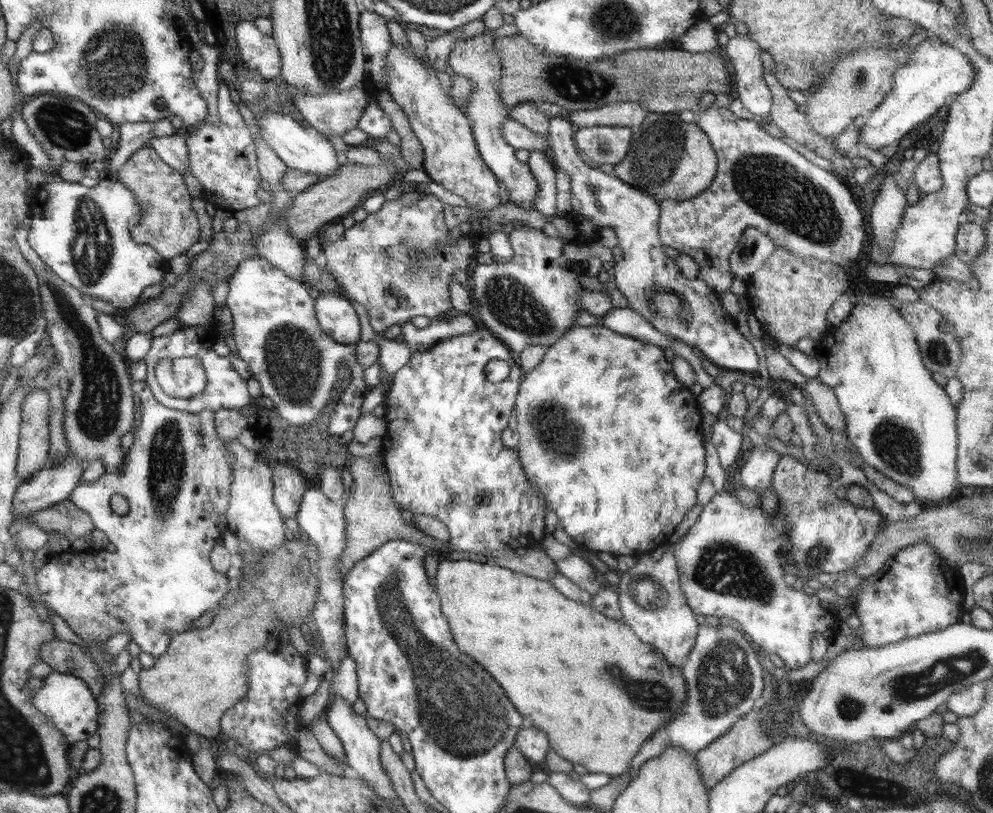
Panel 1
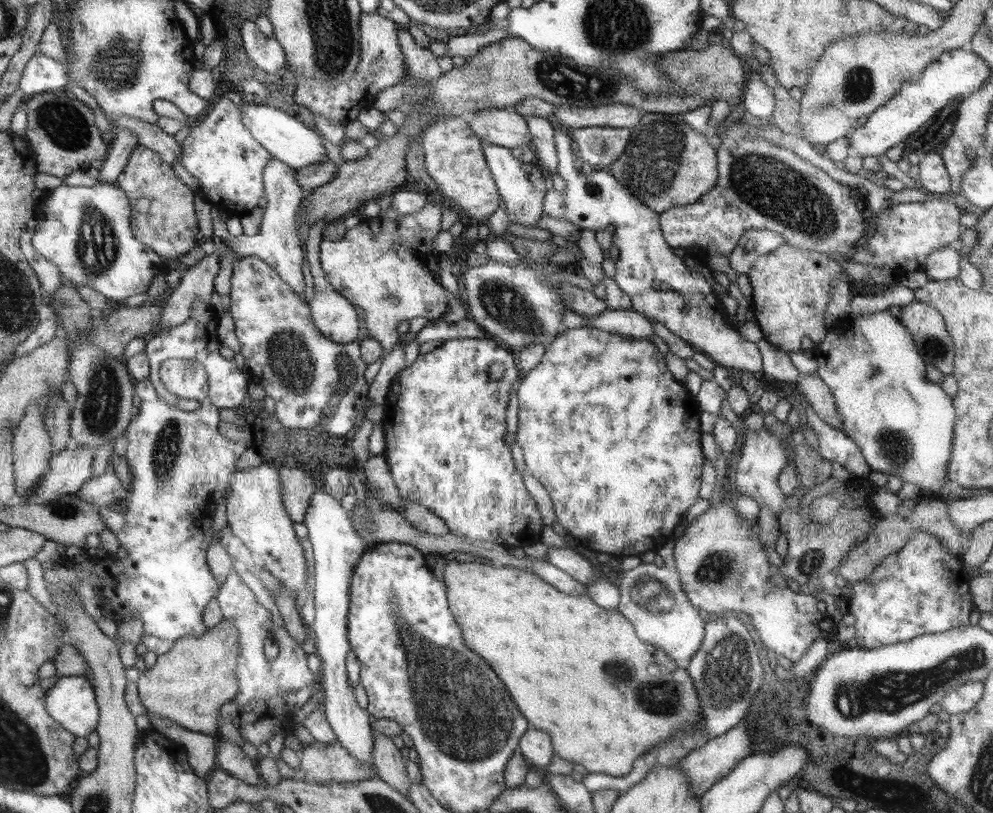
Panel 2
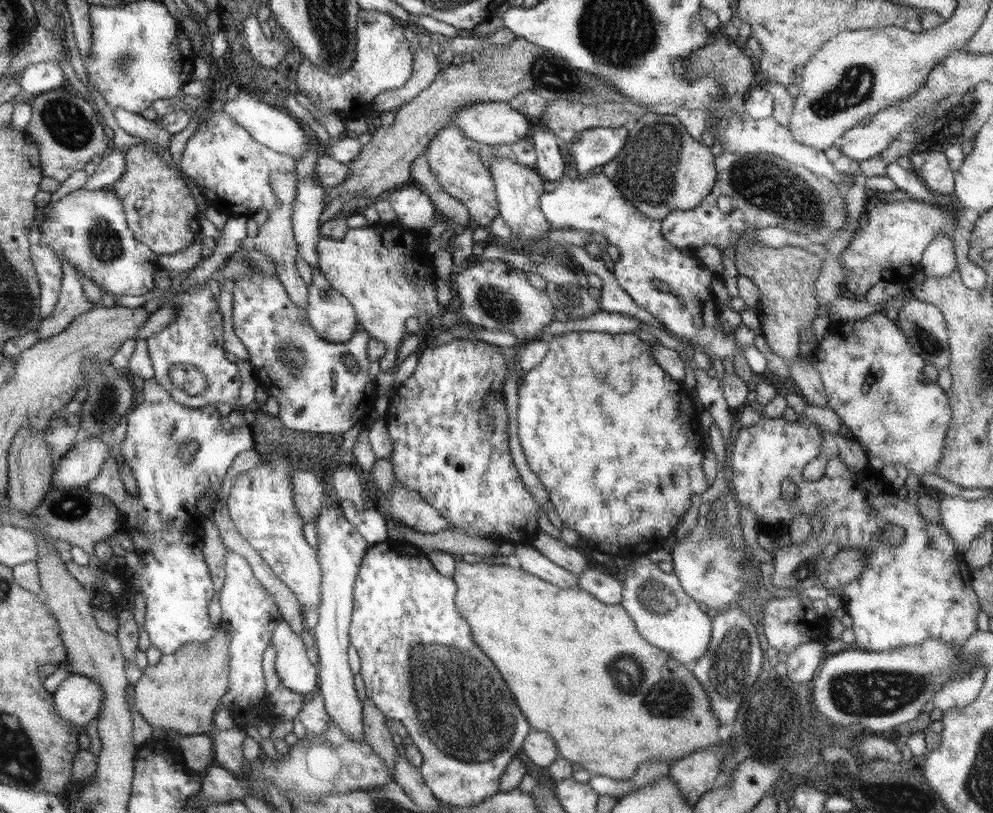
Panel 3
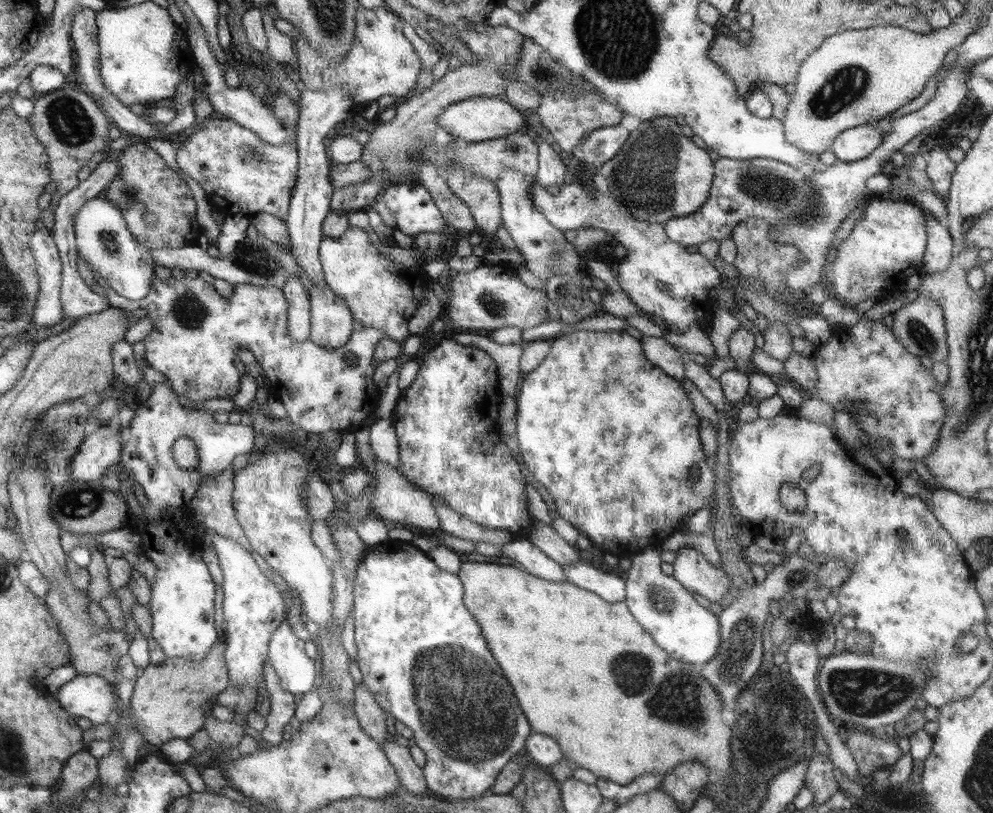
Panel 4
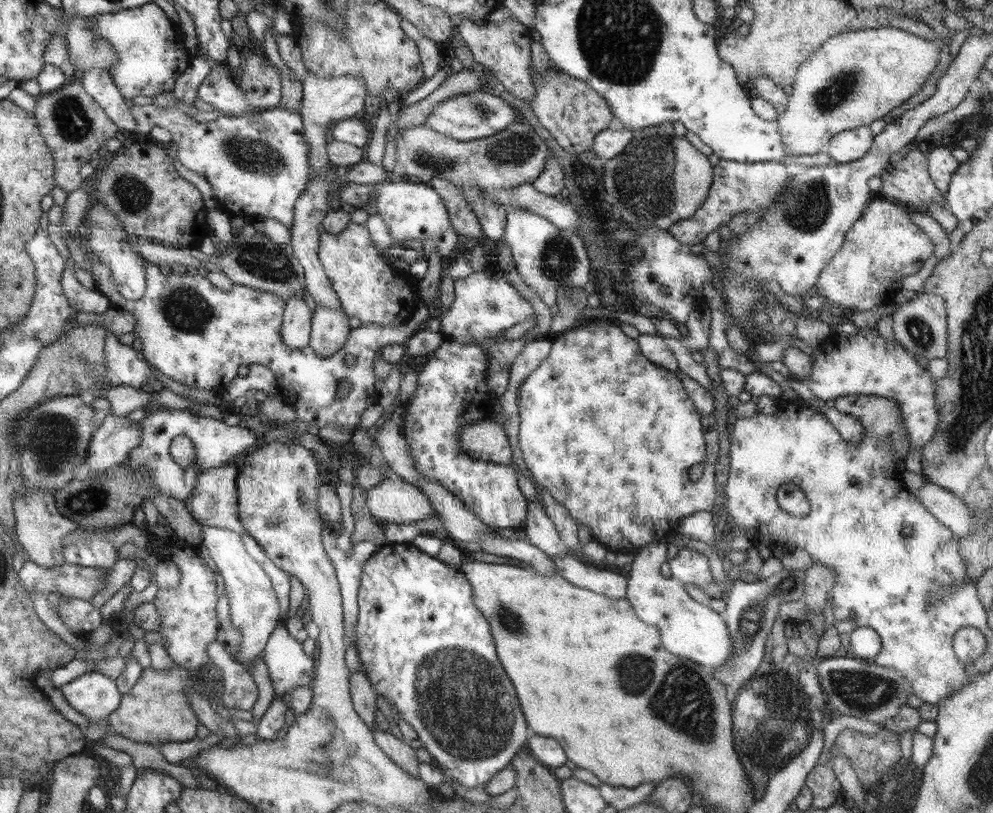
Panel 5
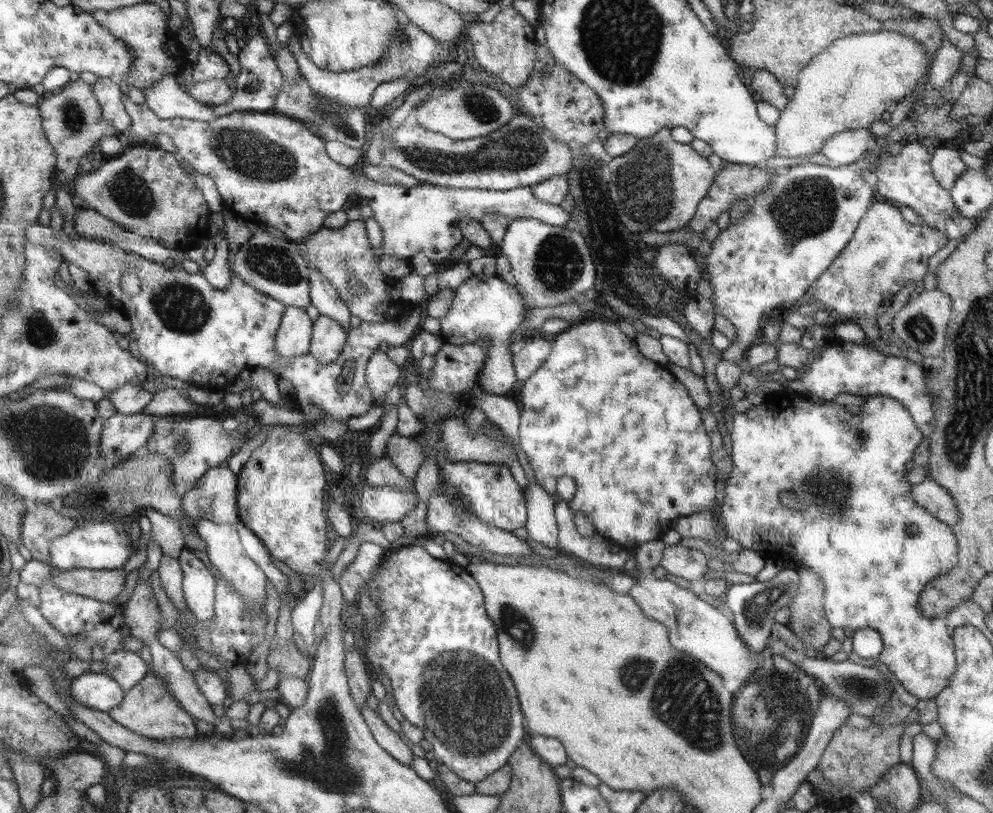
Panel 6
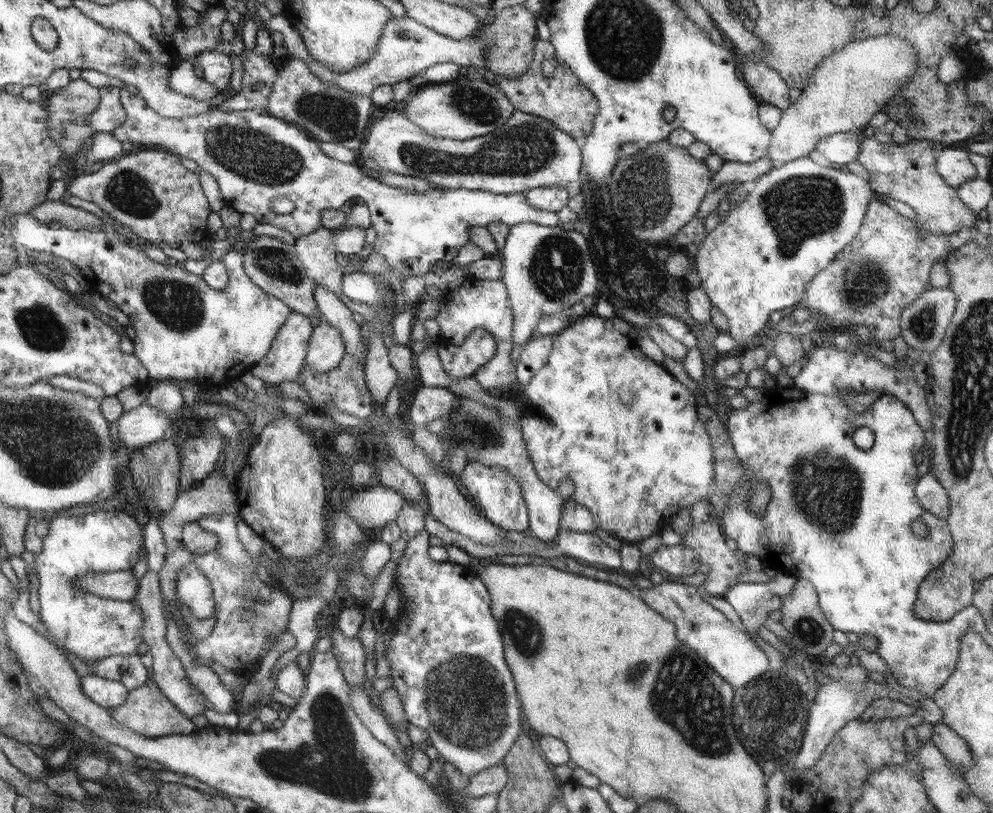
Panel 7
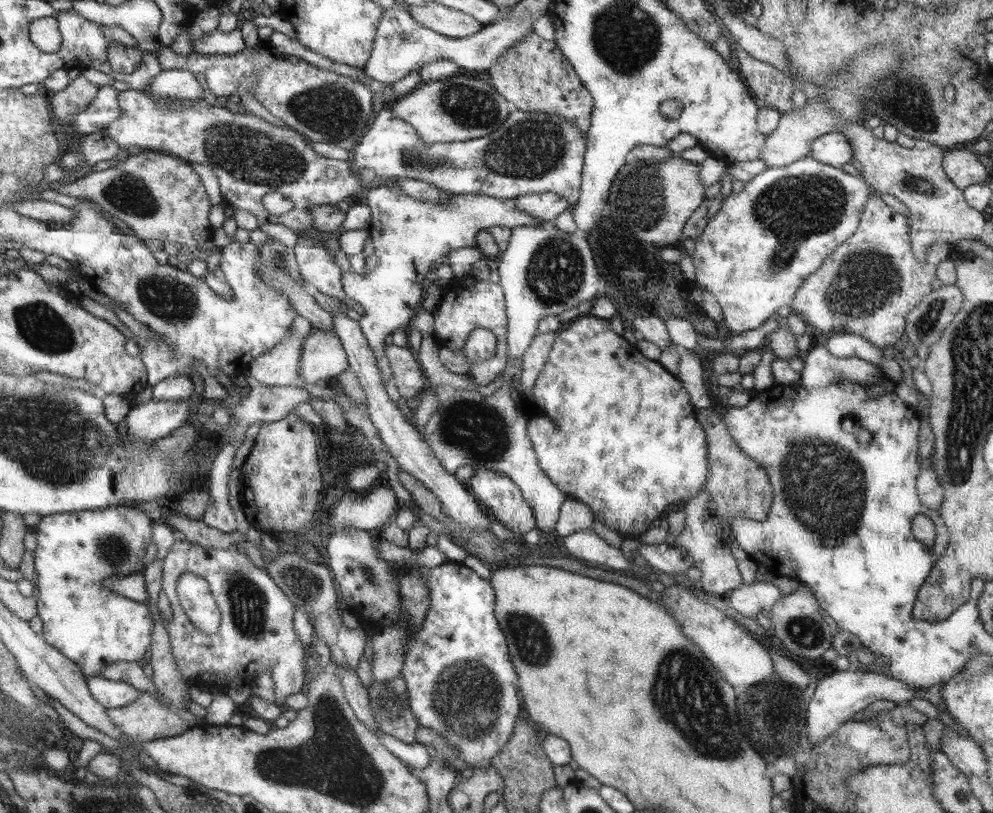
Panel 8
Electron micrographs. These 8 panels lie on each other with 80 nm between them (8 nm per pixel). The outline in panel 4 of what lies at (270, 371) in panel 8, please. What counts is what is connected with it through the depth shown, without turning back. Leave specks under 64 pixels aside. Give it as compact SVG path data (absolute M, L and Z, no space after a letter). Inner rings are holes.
M290 277L284 287L289 302L289 335L297 341L308 340L311 333L311 303L309 294L298 277Z

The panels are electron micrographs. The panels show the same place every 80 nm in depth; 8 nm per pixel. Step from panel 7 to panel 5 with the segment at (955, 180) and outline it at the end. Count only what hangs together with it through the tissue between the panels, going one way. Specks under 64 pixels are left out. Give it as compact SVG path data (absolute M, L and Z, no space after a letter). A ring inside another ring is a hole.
M943 147L933 149L927 157L928 173L938 191L945 194L948 191L952 176L956 174L961 163L954 159L952 151Z

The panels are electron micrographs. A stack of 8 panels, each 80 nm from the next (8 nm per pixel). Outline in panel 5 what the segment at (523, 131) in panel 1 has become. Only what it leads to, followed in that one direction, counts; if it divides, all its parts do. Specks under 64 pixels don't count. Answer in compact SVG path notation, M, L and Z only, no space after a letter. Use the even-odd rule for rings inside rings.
M469 92L468 94L449 98L439 104L433 114L427 116L427 122L425 122L424 126L454 140L468 142L497 134L497 132L510 127L520 118L521 115L517 109L504 102L502 98L494 96L494 93Z

